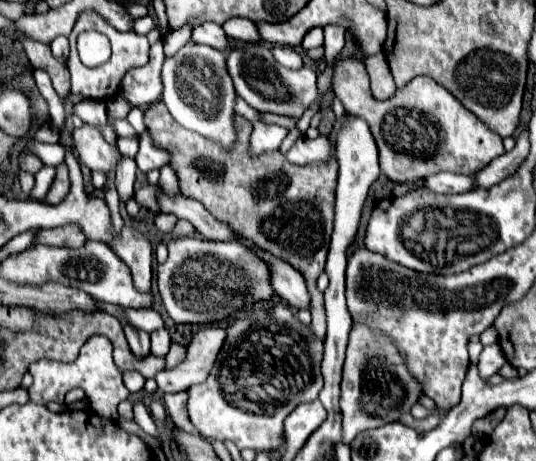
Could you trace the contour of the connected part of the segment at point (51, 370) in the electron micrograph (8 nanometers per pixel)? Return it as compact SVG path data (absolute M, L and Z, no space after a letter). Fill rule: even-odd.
M91 336L83 344L79 358L71 364L43 358L29 366L29 374L33 376L33 384L29 388L29 400L35 404L47 404L47 402L63 404L63 398L71 388L83 388L87 398L91 400L91 408L97 414L107 414L107 418L119 418L117 404L129 396L129 390L123 384L123 372L117 368L113 360L113 346L107 336Z

